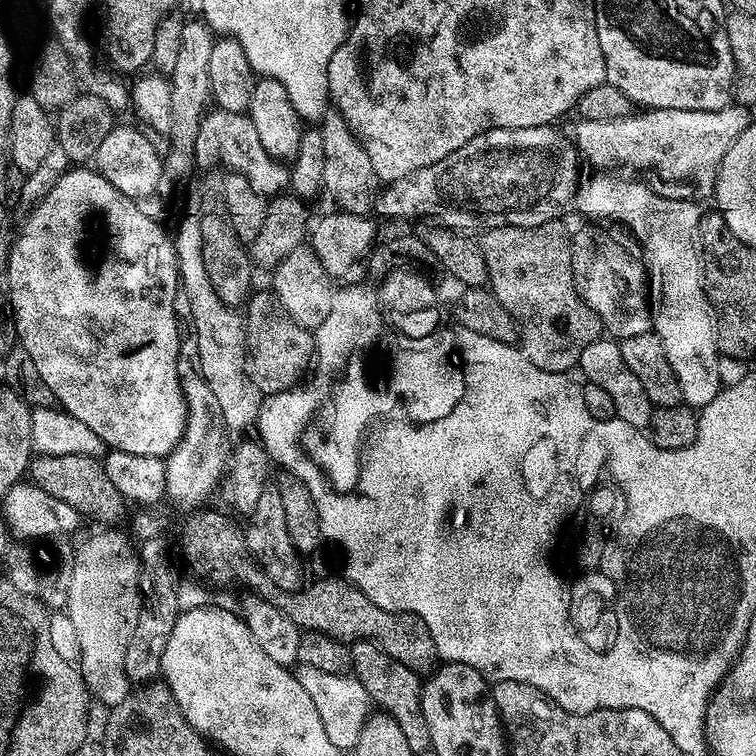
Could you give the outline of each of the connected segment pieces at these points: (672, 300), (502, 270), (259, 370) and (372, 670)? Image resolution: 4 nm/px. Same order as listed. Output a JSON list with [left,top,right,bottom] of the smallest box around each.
[[574,170,722,409],[479,218,601,373],[243,290,316,396],[351,640,432,754]]

